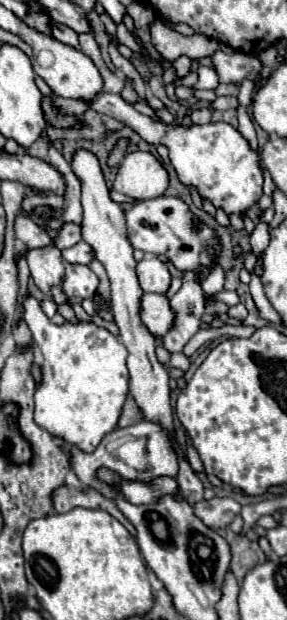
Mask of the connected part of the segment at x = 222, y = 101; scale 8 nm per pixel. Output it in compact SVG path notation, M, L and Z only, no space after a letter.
M219 96L211 102L213 110L229 110L229 108L237 108L237 100L231 96Z

